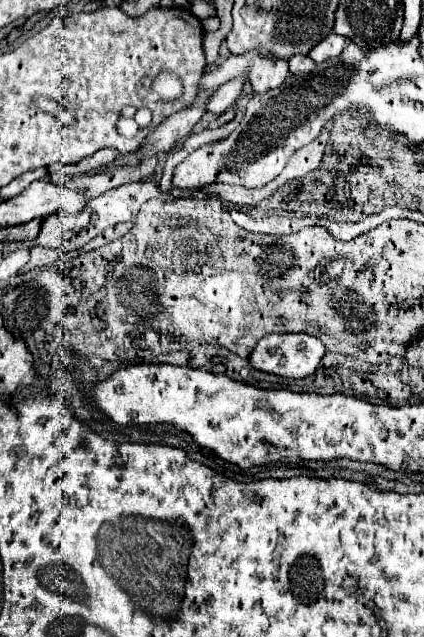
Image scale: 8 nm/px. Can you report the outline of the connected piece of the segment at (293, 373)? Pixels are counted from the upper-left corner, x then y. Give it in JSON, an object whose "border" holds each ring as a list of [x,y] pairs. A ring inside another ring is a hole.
{"border":[[[283,333],[283,335],[265,335],[257,343],[249,361],[259,371],[281,375],[281,377],[291,377],[291,379],[303,379],[317,371],[325,353],[327,353],[325,345],[309,333]]]}

